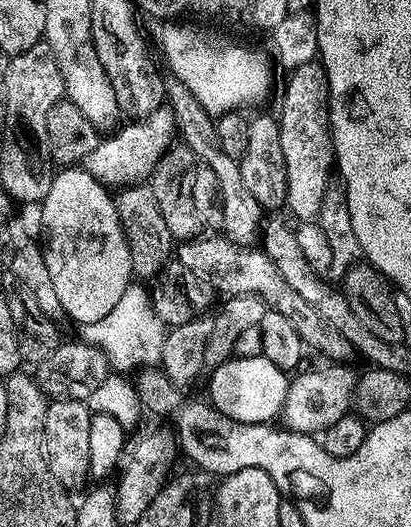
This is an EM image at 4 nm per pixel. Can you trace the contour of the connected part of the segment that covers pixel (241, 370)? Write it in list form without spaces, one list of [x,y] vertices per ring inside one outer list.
[[[231,357],[211,371],[209,403],[222,415],[240,423],[269,423],[281,413],[290,380],[285,371],[277,368],[267,357]]]

